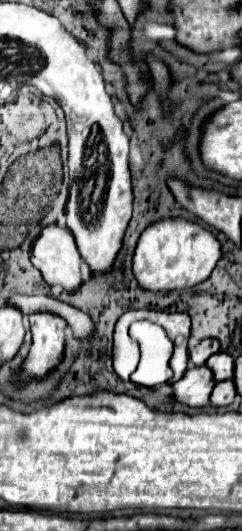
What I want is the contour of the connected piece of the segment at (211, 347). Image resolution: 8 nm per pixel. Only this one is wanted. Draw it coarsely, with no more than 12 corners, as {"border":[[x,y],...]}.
{"border":[[203,339],[189,351],[193,365],[205,365],[219,351],[219,339]]}

